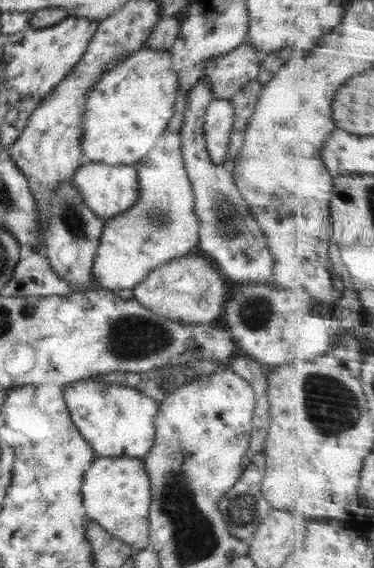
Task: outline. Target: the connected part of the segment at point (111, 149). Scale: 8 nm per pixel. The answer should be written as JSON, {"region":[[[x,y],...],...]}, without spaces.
{"region":[[[141,47],[138,51],[119,57],[114,67],[100,76],[91,96],[84,102],[82,114],[83,136],[80,145],[86,161],[115,166],[134,165],[146,158],[174,116],[175,98],[179,92],[179,77],[174,70],[169,51]]]}

